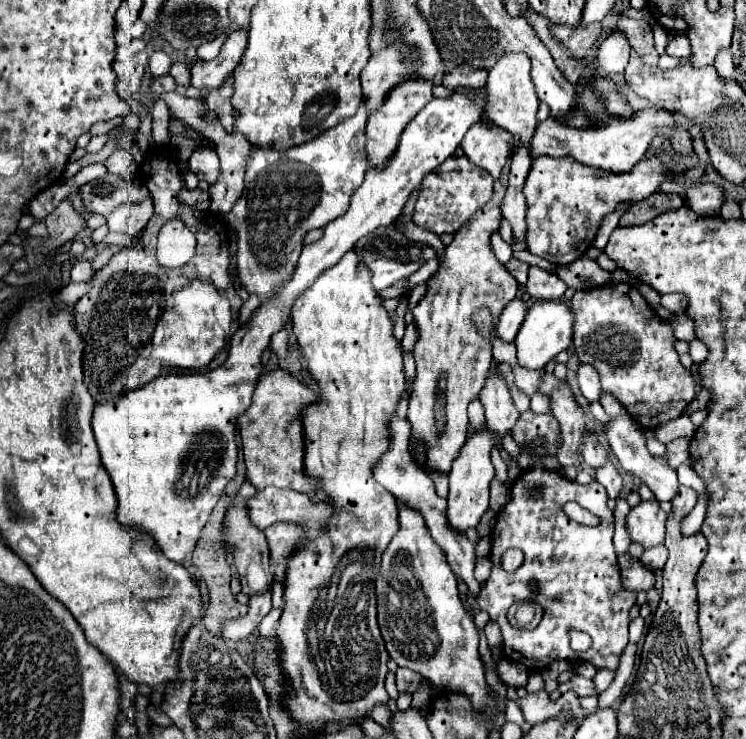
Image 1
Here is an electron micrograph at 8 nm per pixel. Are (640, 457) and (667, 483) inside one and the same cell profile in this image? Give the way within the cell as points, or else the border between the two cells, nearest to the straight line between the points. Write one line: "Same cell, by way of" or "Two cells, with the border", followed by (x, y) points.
Same cell, by way of (655, 465)

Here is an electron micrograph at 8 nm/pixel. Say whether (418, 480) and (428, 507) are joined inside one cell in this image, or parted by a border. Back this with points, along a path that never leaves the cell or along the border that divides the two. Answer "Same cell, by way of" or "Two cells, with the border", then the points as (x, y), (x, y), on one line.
Same cell, by way of (421, 495)

